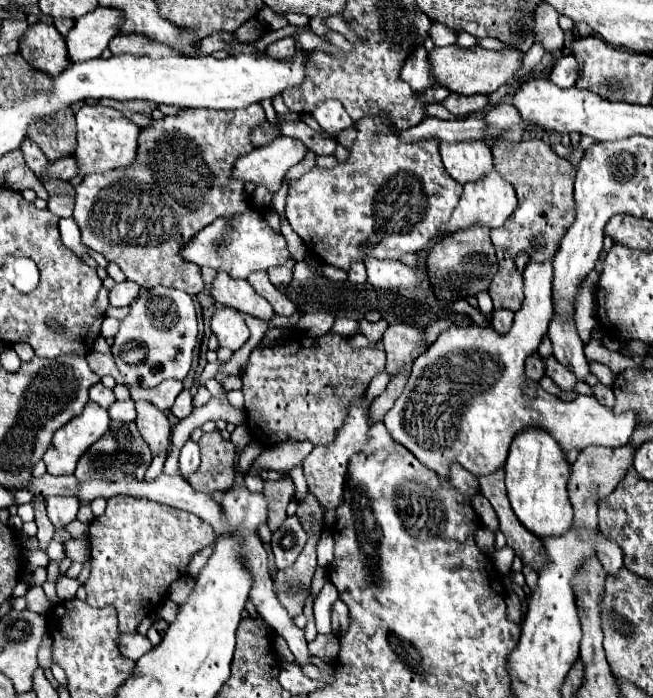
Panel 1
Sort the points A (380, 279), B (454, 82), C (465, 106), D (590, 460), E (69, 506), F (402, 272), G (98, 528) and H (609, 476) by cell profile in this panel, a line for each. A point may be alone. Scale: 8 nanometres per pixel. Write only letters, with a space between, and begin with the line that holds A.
A F
B
C
D H
E
G

